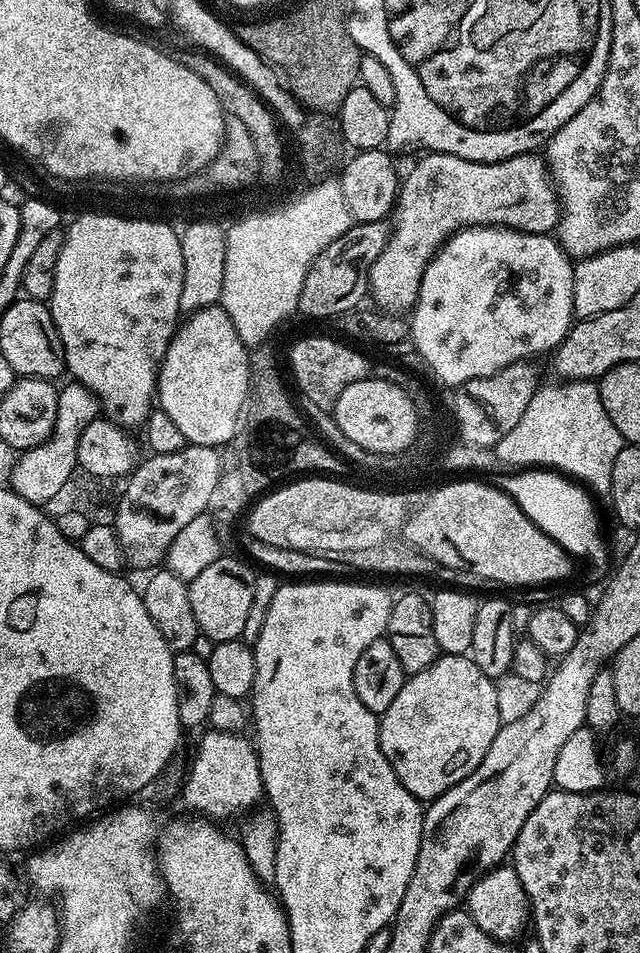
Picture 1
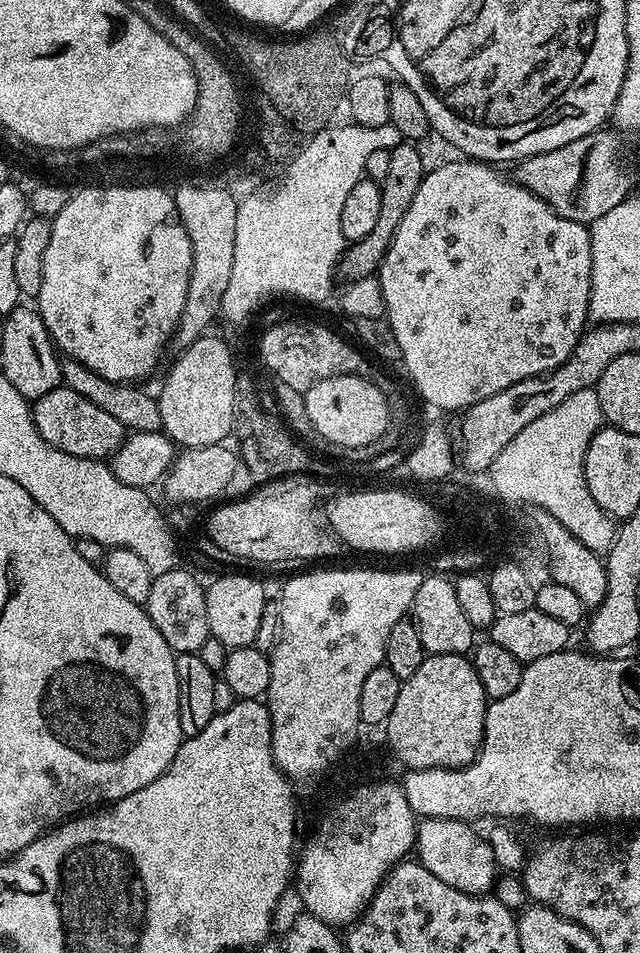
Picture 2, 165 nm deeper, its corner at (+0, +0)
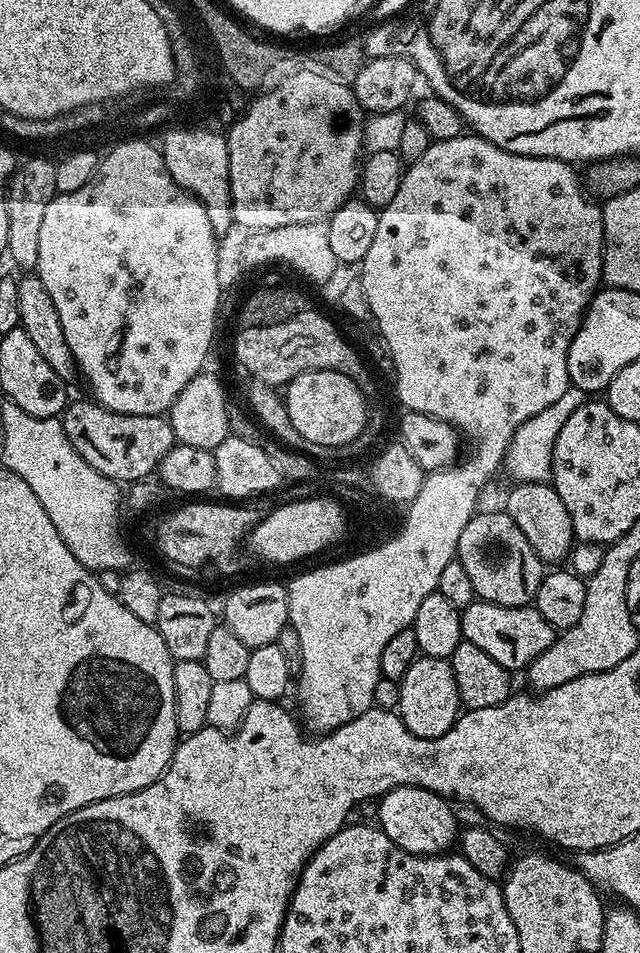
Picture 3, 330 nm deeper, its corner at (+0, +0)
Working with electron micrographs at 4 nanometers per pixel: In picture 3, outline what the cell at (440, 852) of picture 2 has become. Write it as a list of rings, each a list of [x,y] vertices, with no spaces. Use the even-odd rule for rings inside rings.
[[[398,786],[379,797],[380,820],[378,826],[402,850],[419,856],[438,856],[449,851],[457,843],[458,827],[453,805],[445,797],[425,788]]]

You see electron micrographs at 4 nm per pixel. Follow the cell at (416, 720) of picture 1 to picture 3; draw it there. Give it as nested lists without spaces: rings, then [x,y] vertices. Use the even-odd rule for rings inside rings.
[[[421,655],[406,670],[406,674],[398,681],[400,685],[400,721],[418,738],[438,738],[446,734],[456,724],[456,717],[462,711],[458,698],[458,686],[454,682],[454,670],[448,660]]]

